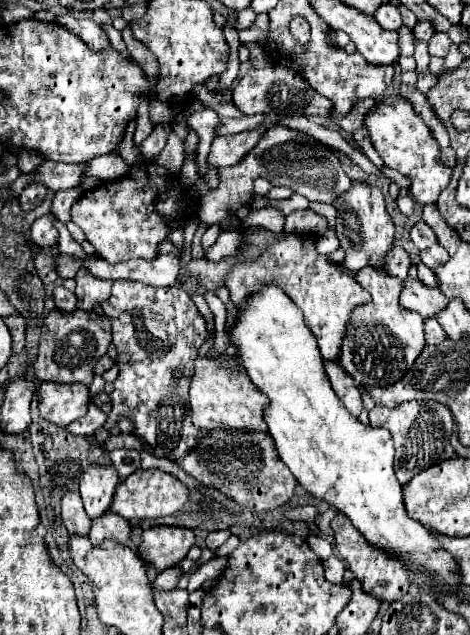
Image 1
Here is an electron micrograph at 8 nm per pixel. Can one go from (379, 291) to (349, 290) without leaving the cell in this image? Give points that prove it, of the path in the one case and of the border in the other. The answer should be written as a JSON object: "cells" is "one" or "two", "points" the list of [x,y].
{"cells":"two","points":[[339,363],[339,352],[341,352],[352,311],[356,307],[371,301],[370,294],[356,281],[355,276]]}

